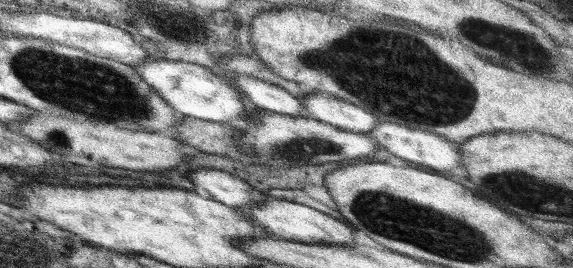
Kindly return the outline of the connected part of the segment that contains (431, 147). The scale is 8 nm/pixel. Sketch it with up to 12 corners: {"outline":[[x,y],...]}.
{"outline":[[381,122],[368,132],[389,156],[459,170],[459,143]]}

